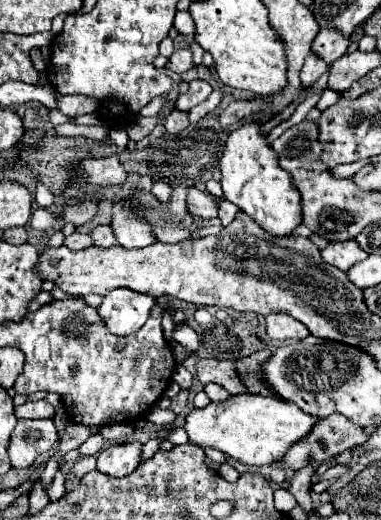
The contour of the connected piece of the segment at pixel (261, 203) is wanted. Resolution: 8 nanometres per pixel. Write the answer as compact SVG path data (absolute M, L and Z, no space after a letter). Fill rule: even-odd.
M248 122L230 132L220 158L220 172L224 198L236 204L250 218L254 218L254 222L268 234L290 236L292 230L302 222L300 194L294 188L290 174L280 168L278 154L268 144L266 134L260 130L260 124Z

